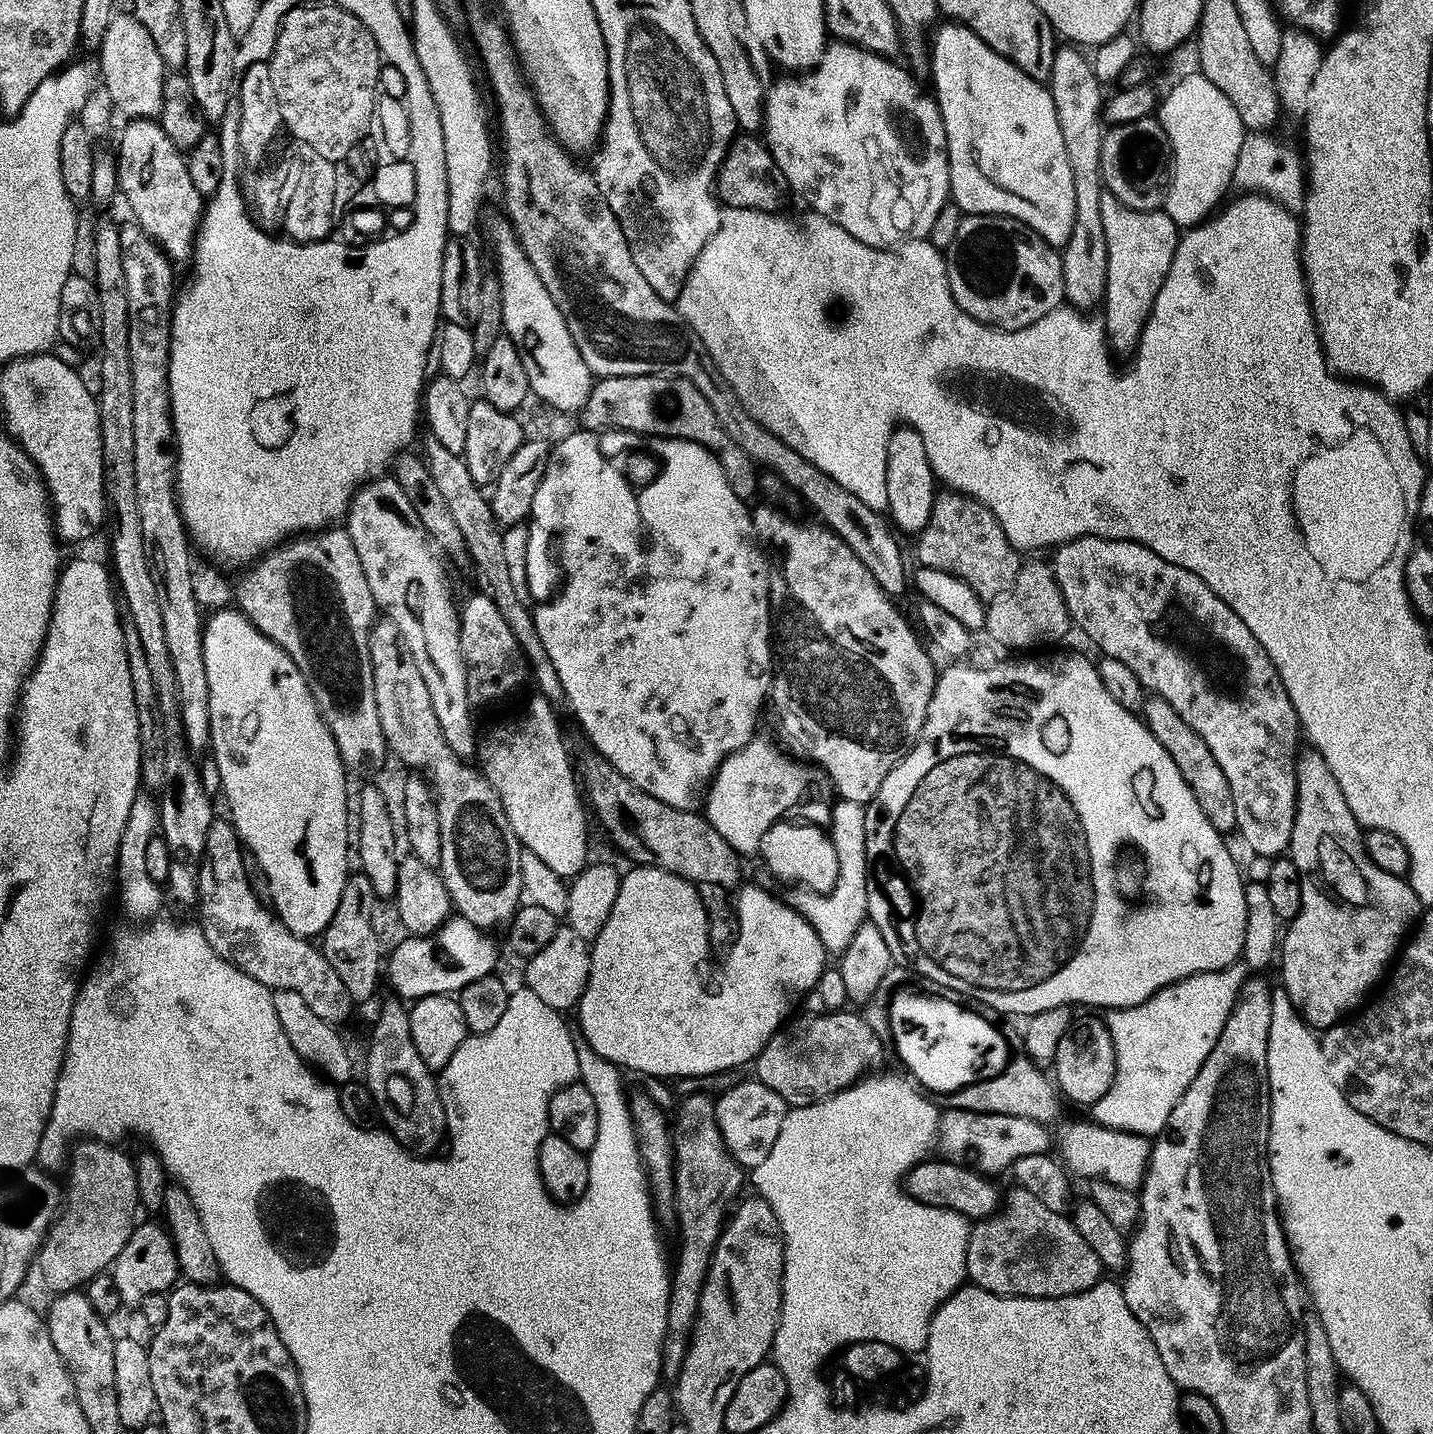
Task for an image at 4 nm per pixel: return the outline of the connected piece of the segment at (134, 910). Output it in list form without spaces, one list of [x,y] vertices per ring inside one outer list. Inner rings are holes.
[[[138,794],[130,808],[130,815],[126,820],[126,830],[122,832],[122,839],[119,843],[119,852],[116,855],[115,873],[118,878],[120,890],[120,904],[125,914],[136,922],[147,922],[155,919],[161,912],[163,889],[146,865],[146,851],[150,838],[157,833],[159,825],[159,809],[155,799],[145,794]],[[156,882],[156,883],[155,883]]]

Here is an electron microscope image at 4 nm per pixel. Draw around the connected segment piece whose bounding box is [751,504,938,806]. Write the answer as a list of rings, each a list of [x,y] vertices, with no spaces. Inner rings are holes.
[[[768,504],[762,505],[761,508],[753,507],[751,514],[756,539],[768,562],[768,606],[774,633],[774,675],[770,689],[771,705],[775,709],[783,709],[784,716],[791,721],[791,729],[795,736],[791,741],[790,748],[793,748],[791,751],[805,761],[813,760],[814,763],[821,764],[825,774],[832,779],[832,784],[836,787],[837,792],[835,795],[839,799],[858,802],[866,806],[878,794],[886,774],[890,774],[892,767],[916,745],[916,739],[920,737],[920,731],[926,722],[928,707],[936,689],[938,668],[932,665],[931,658],[924,653],[925,645],[922,643],[921,637],[919,635],[916,637],[912,633],[907,618],[896,609],[897,601],[886,595],[882,586],[878,586],[878,582],[874,582],[874,574],[870,574],[870,570],[866,570],[866,566],[862,566],[858,554],[854,554],[854,550],[850,550],[850,546],[846,546],[846,542],[842,542],[842,538],[838,538],[831,528],[820,522],[803,524],[800,520],[791,520],[786,513],[779,512],[778,509],[771,508]]]

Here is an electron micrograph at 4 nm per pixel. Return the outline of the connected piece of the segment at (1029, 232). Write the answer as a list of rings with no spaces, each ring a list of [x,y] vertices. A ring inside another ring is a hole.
[[[961,215],[958,234],[954,234],[954,242],[946,249],[946,259],[948,281],[956,304],[990,328],[999,328],[1001,332],[1022,330],[1065,303],[1061,253],[1020,220],[1009,216]]]

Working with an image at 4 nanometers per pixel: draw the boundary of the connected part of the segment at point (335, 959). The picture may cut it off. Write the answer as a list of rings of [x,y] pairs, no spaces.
[[[362,874],[349,875],[346,886],[342,886],[342,898],[338,898],[338,910],[334,910],[334,918],[330,918],[322,934],[322,951],[326,962],[334,966],[338,978],[342,978],[342,986],[350,990],[353,1002],[370,999],[380,980],[382,984],[380,936],[376,933],[375,922],[372,921],[376,916],[376,903],[378,897],[374,886],[370,886],[370,878]]]

